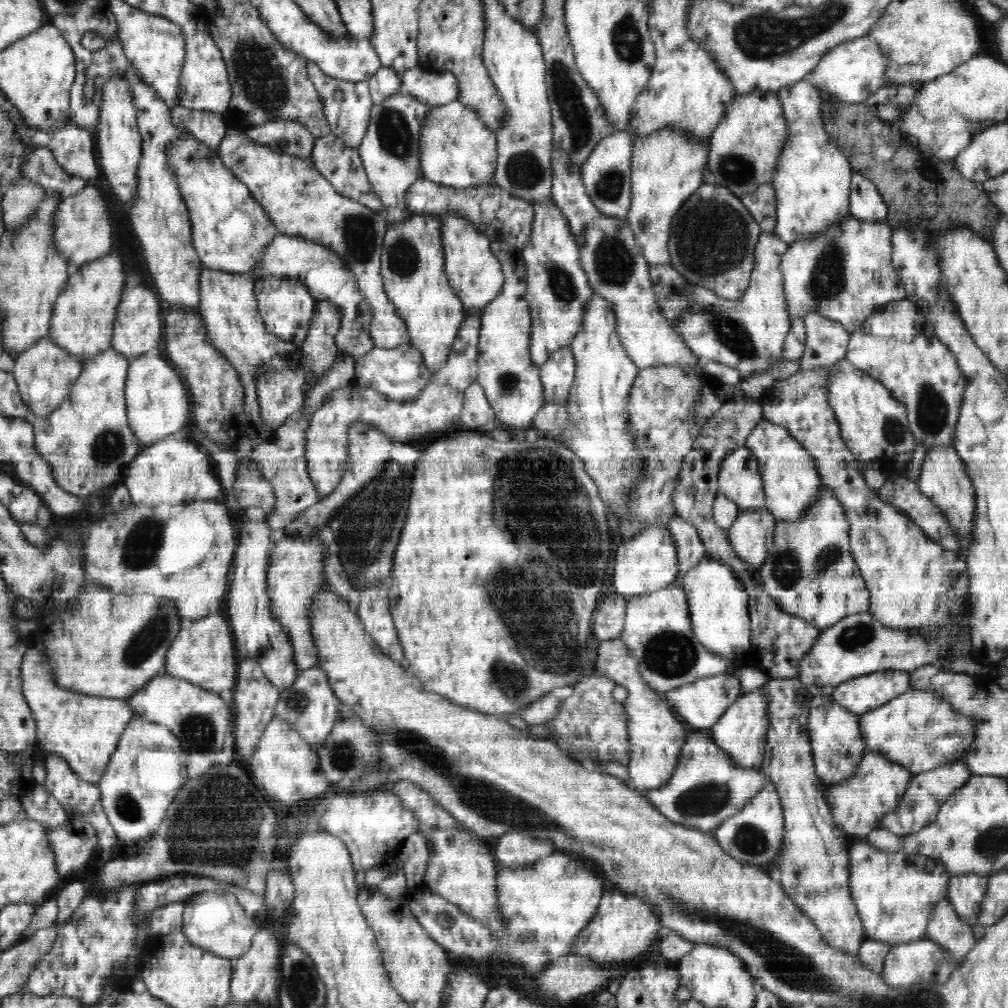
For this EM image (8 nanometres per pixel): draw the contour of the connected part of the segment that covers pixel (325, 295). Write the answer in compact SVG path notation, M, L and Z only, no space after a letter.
M276 234L271 243L264 248L260 264L252 270L252 276L260 278L266 275L290 278L302 283L316 301L330 301L340 307L342 320L336 332L336 347L354 358L365 356L374 348L371 335L372 307L356 288L356 275L348 268L346 261L323 244L306 240L299 236Z

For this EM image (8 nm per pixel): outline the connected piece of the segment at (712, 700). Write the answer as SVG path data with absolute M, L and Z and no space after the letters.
M732 670L707 676L690 684L666 691L663 696L677 716L690 729L711 728L727 708L741 695L740 681Z

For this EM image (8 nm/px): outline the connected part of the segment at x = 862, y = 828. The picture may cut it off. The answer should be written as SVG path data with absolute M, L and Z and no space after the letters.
M867 750L860 761L860 766L848 780L840 784L829 784L825 788L826 803L830 807L834 824L852 840L866 838L876 829L882 816L896 810L913 775L908 768L904 768L896 761Z

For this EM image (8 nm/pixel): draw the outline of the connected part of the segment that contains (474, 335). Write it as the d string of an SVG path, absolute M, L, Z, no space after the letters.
M470 316L464 319L447 362L440 370L434 372L417 399L406 402L388 400L380 392L350 385L332 392L330 399L311 416L304 442L308 475L316 486L318 500L330 496L338 488L338 484L341 484L341 471L348 460L348 430L352 424L362 422L373 425L393 441L408 442L414 436L450 430L450 426L459 421L465 391L477 383L478 379L478 338L481 326L480 317Z

